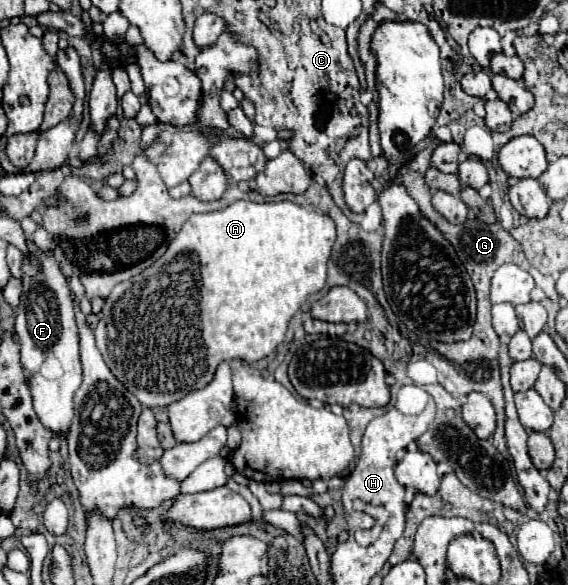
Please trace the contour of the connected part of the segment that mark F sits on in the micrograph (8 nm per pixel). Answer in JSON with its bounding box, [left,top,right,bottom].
[16,241,82,433]

